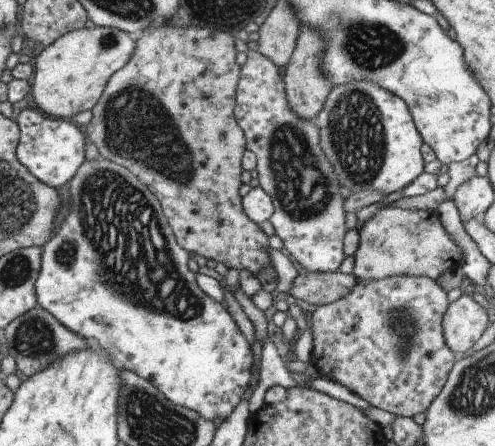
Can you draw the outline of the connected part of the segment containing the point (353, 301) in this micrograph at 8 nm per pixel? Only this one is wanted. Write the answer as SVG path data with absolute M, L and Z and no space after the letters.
M403 274L359 281L349 294L328 305L319 305L310 314L313 340L310 362L321 377L345 386L375 408L397 417L425 413L457 359L442 335L442 316L447 305L446 292L429 277Z

